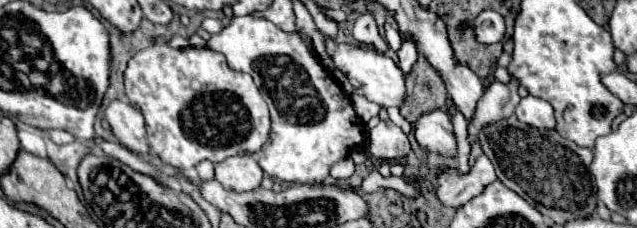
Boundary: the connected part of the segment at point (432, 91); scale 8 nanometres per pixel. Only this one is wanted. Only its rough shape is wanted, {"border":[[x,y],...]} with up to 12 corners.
{"border":[[420,58],[406,78],[400,114],[410,122],[446,110],[440,76]]}

